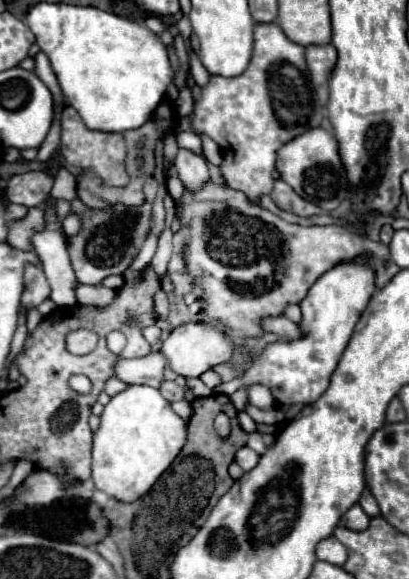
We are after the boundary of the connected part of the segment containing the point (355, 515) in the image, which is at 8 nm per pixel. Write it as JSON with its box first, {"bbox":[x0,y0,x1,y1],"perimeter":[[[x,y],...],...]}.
{"bbox":[341,503,369,531],"perimeter":[[[355,503],[343,517],[341,517],[341,525],[343,527],[349,527],[349,529],[353,529],[353,531],[365,531],[367,527],[369,527],[369,515],[361,509],[361,505],[359,503]]]}

